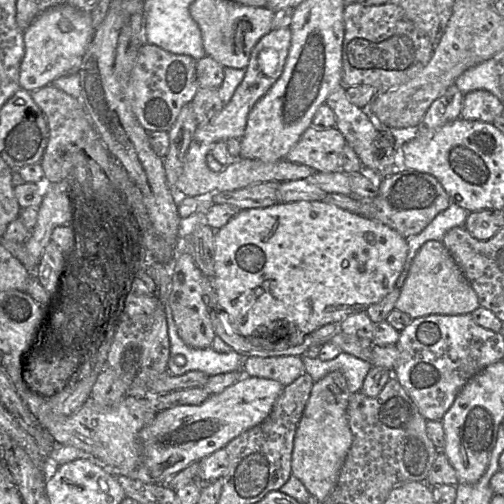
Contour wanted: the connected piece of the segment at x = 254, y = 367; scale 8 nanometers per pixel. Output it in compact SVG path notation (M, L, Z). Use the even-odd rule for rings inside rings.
M249 356L245 358L243 372L251 377L276 380L286 386L305 373L305 366L301 356Z

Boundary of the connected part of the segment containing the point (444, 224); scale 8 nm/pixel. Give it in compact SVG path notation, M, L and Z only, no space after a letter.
M451 203L447 209L437 214L424 230L406 239L408 254L402 272L395 284L399 291L401 291L407 278L413 258L421 246L430 240L442 241L445 234L454 227L464 227L469 213L456 203Z

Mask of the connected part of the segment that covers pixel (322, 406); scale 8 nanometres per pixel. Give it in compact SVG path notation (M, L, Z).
M333 371L313 383L294 436L291 471L318 501L330 495L353 442L347 414L350 391L345 376Z

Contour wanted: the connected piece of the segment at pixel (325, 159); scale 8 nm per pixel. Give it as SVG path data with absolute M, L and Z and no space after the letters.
M311 126L304 131L284 159L309 166L316 172L332 173L341 169L341 156L346 144L337 128L318 131Z

